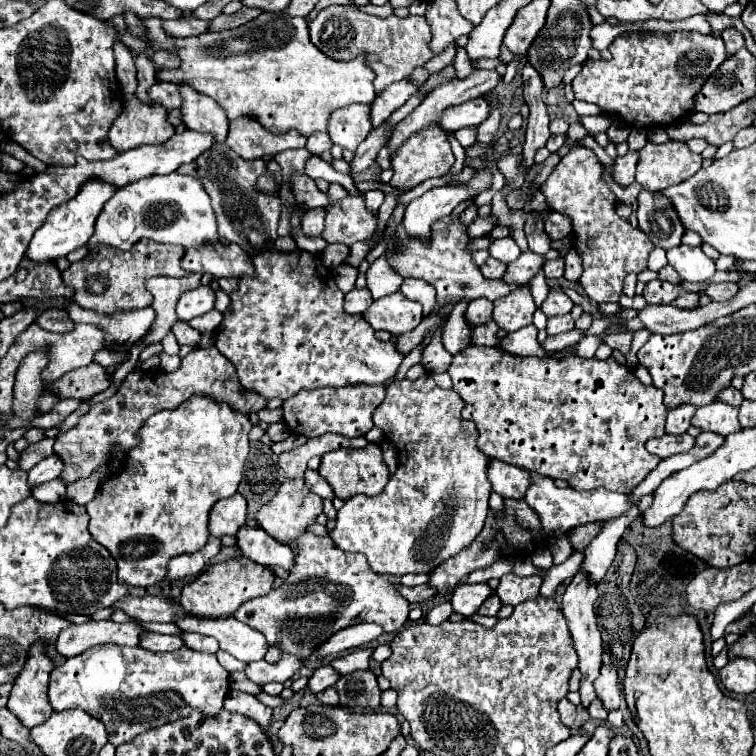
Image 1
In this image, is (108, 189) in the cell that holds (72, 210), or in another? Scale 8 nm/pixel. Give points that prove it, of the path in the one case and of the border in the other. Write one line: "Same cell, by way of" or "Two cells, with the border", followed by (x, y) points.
Same cell, by way of (90, 200)

